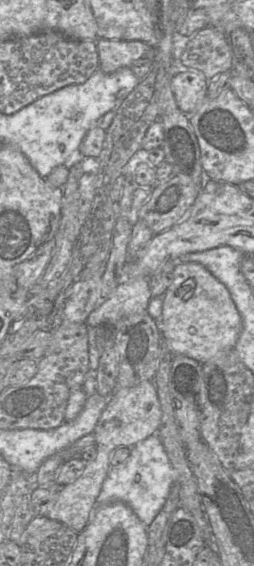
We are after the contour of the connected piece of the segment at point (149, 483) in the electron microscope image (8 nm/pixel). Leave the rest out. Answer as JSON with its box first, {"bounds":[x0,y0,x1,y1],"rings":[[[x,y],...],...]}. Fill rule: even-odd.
{"bounds":[96,434,176,527],"rings":[[[153,434],[132,446],[130,455],[124,463],[110,468],[97,497],[96,507],[123,502],[148,527],[163,508],[174,482],[176,482],[175,471],[165,448],[158,435]],[[136,475],[140,476],[138,482],[135,481]]]}

